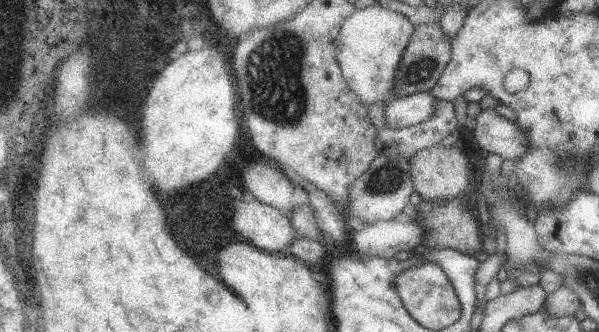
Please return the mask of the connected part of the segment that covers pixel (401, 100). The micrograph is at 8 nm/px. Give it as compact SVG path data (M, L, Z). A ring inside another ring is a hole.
M428 92L396 97L384 108L387 127L391 129L411 127L425 122L435 114L437 99Z

